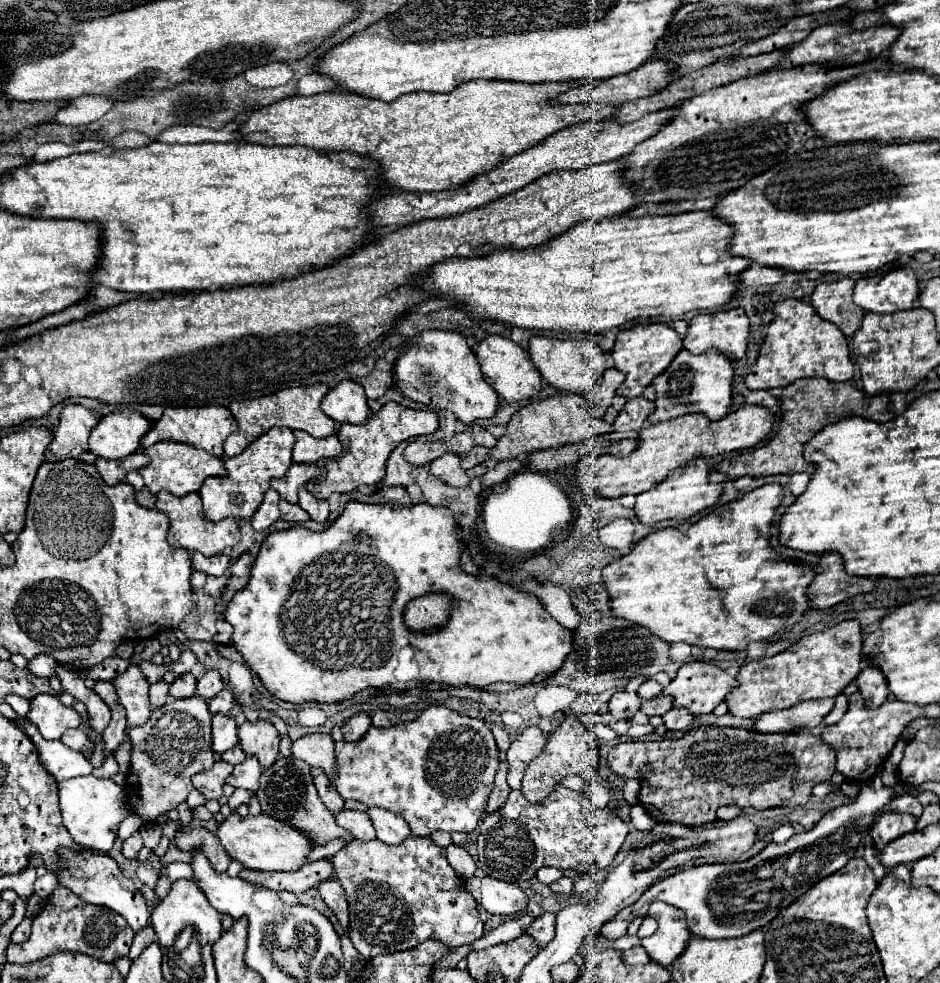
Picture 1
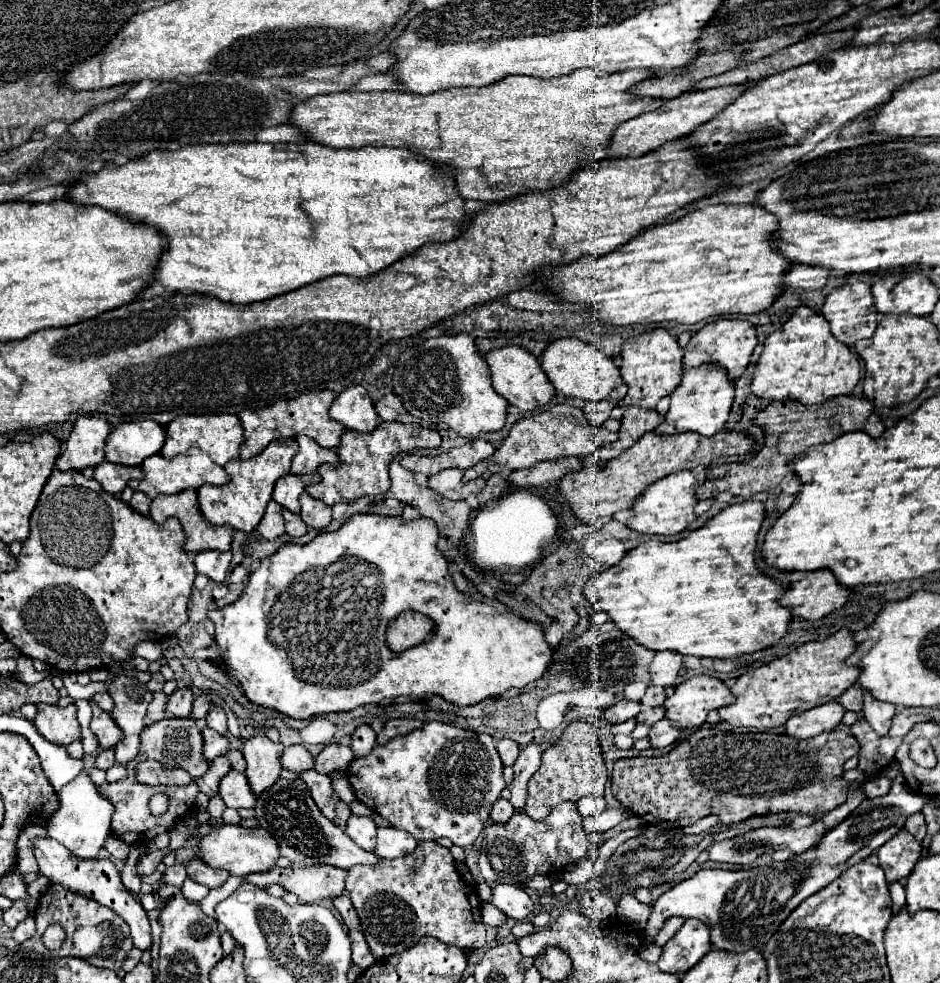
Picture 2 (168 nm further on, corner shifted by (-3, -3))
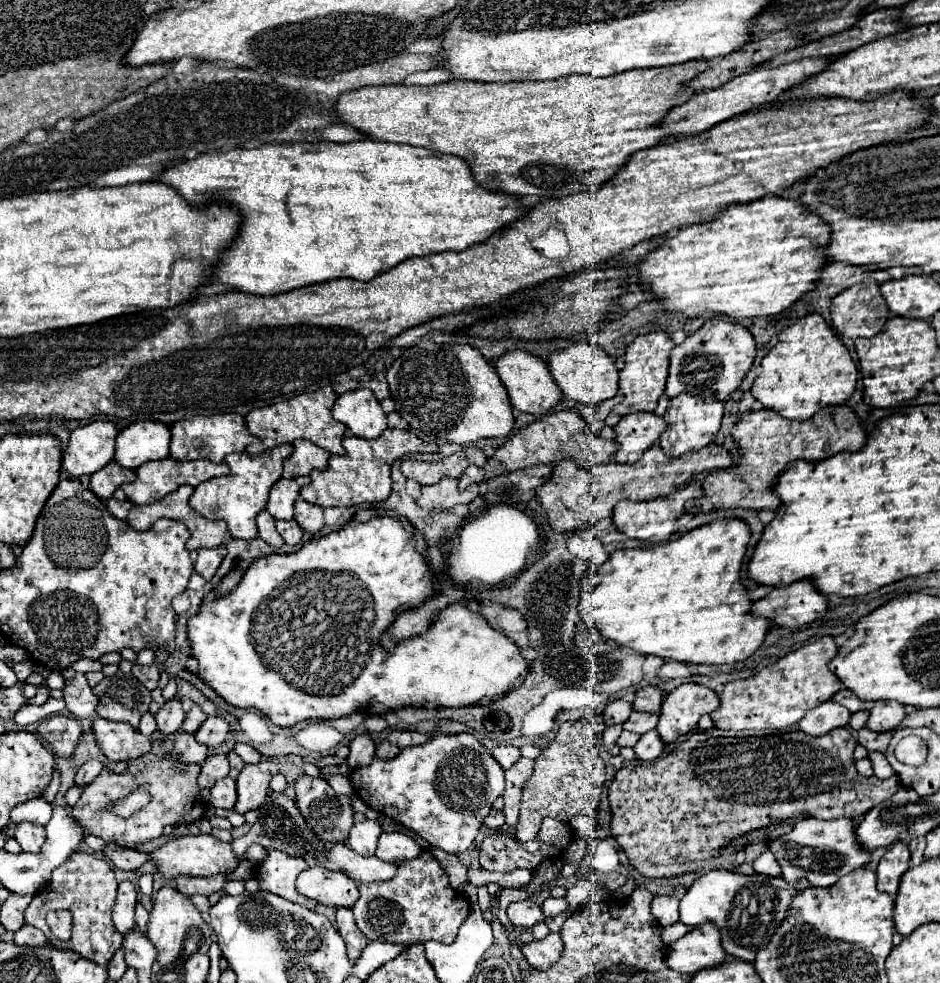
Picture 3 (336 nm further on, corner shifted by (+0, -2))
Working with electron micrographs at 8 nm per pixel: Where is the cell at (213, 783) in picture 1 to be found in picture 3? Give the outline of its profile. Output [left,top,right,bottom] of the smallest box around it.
[199,755,229,789]

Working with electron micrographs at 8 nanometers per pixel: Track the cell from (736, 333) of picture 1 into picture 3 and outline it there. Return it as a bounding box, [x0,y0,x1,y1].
[665,317,755,401]

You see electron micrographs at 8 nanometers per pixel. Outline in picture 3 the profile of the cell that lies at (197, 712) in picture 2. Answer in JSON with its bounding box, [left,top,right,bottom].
[183,705,207,733]

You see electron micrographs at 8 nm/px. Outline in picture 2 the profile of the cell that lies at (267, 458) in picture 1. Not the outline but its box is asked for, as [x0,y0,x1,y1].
[198,438,298,532]

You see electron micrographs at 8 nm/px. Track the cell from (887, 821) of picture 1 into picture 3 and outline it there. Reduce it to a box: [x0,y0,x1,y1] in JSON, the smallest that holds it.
[877,841,909,895]

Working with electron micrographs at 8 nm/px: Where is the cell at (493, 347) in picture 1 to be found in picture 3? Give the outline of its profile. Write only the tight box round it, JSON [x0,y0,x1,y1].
[495,351,563,415]

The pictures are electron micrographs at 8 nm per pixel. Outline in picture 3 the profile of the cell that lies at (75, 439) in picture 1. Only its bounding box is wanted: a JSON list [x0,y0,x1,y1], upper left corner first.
[63,421,117,477]

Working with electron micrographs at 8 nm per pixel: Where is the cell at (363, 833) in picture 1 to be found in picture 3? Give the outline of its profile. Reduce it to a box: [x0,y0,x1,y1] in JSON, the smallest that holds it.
[347,821,383,855]

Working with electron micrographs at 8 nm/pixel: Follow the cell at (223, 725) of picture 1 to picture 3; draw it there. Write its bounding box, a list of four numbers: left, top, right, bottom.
[171,731,207,765]

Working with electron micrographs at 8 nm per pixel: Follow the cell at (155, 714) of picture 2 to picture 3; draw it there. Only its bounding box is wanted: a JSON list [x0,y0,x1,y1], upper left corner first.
[139,713,157,737]

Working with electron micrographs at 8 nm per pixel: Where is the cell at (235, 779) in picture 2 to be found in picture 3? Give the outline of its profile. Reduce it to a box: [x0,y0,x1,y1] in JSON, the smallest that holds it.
[209,777,237,809]

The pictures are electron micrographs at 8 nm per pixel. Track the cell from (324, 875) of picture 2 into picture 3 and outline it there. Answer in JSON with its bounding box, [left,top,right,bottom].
[295,865,359,909]

